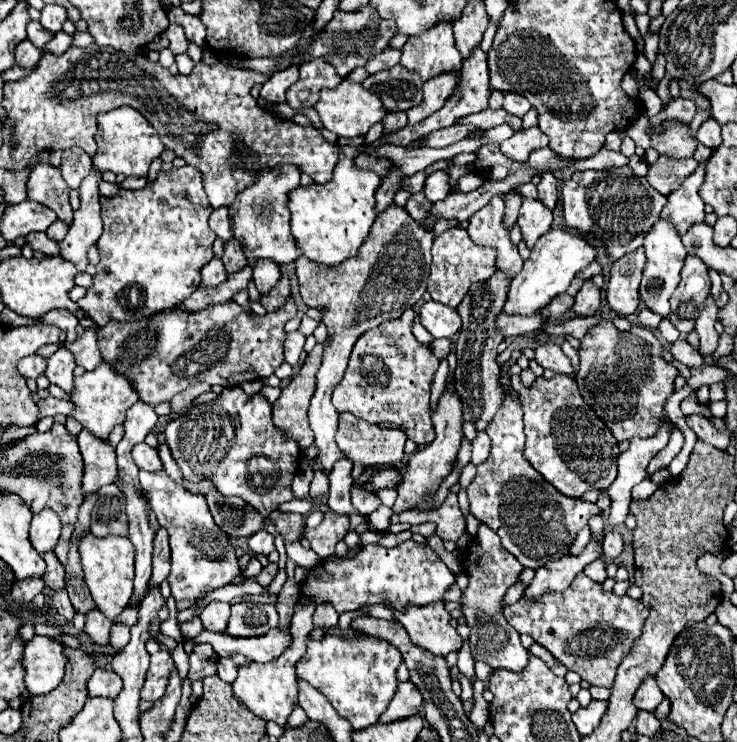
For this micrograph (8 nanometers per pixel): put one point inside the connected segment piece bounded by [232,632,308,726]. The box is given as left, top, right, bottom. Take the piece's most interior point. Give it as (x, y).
(271, 690)

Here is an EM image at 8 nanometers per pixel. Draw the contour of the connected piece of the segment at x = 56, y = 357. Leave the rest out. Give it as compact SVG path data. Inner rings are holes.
M58 348L50 358L48 358L48 368L46 368L46 376L50 380L50 384L60 386L64 392L70 392L70 388L74 388L74 356L72 352L68 352L66 348Z

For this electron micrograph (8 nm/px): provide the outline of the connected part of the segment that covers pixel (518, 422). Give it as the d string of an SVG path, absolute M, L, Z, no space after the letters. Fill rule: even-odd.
M502 372L500 386L504 390L502 406L488 424L486 432L492 438L490 456L478 466L474 480L468 486L470 512L486 526L490 526L524 568L538 570L546 562L564 556L574 542L574 536L598 512L598 506L584 498L562 496L550 482L546 482L524 458L524 426L522 406L510 394L510 372Z

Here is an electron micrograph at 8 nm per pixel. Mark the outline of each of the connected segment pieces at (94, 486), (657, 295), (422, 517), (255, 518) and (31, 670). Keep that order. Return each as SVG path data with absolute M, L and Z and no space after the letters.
M82 430L78 434L78 446L80 454L84 458L84 476L82 476L82 494L94 494L104 484L116 482L116 460L114 460L114 448L102 440L96 440L96 436L90 436L90 432Z
M658 220L650 228L650 232L644 236L644 252L646 252L646 268L644 268L644 276L640 282L640 298L646 304L646 308L650 308L652 312L660 316L668 316L670 314L668 300L674 294L674 288L678 286L678 276L688 256L678 236L678 230L674 228L674 224L670 224L670 220Z
M448 496L446 504L442 504L438 510L405 511L403 522L391 522L391 524L407 523L414 526L425 522L434 522L438 526L438 536L442 540L458 540L466 532L466 522L456 496Z
M184 478L182 482L190 492L202 492L208 500L210 514L214 516L214 522L230 536L230 538L248 538L254 532L264 528L264 518L250 508L242 498L226 498L222 496L212 480L202 482L190 482Z
M34 636L30 642L26 642L24 668L30 694L48 694L58 688L64 678L66 660L64 648L46 636Z

